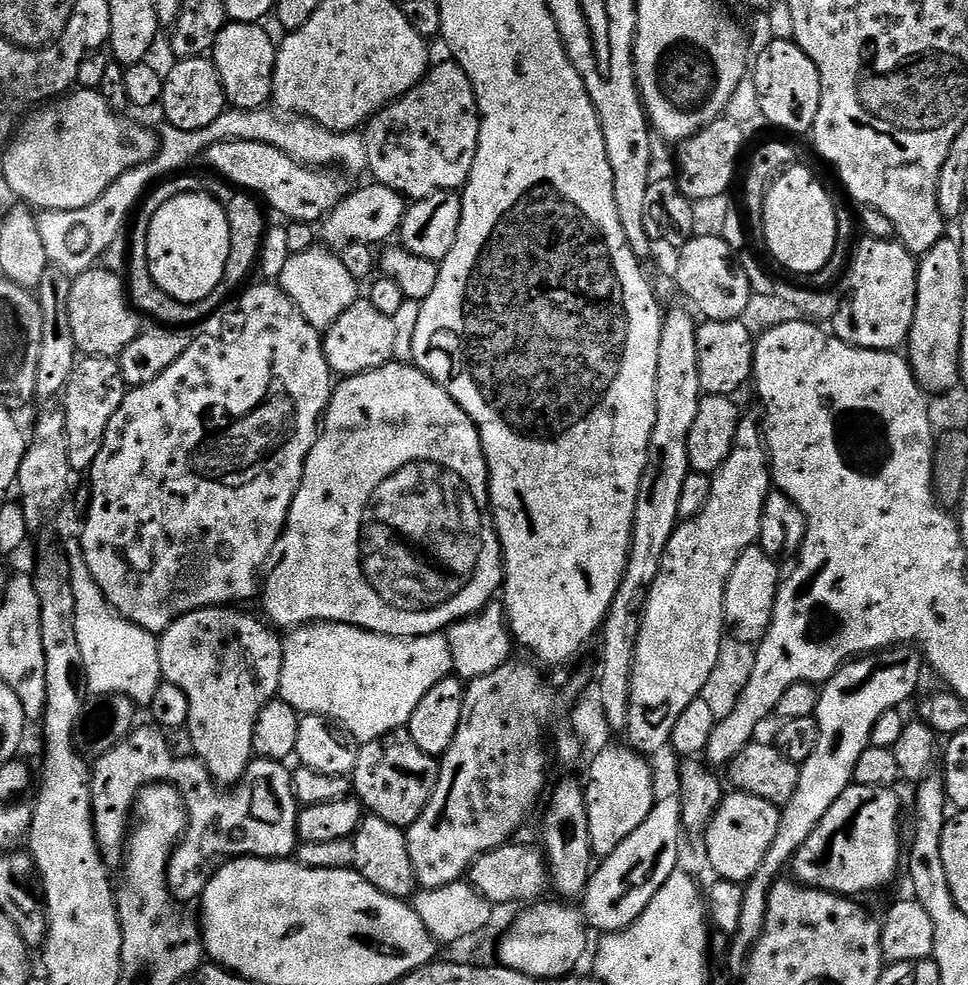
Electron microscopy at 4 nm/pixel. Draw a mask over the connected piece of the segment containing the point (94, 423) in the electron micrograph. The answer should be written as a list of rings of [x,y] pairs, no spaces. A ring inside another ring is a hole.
[[[84,356],[70,374],[62,393],[62,411],[66,422],[66,446],[73,473],[87,473],[94,458],[98,458],[98,450],[102,450],[102,442],[106,438],[106,426],[110,426],[110,418],[114,418],[118,406],[122,406],[125,391],[120,365],[111,356]]]

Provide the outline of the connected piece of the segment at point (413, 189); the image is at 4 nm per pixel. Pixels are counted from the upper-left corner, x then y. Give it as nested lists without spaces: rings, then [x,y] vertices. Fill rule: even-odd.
[[[447,62],[429,67],[428,73],[410,89],[376,113],[368,121],[362,135],[366,154],[367,171],[377,184],[399,192],[409,201],[425,200],[435,192],[450,192],[463,189],[468,183],[468,175],[474,166],[480,133],[480,111],[476,105],[476,95],[467,74],[455,62]]]

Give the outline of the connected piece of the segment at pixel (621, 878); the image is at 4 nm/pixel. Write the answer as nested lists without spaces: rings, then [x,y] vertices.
[[[674,794],[666,797],[663,795],[657,799],[646,821],[642,822],[642,826],[638,826],[638,830],[634,830],[634,834],[630,834],[630,838],[626,838],[626,842],[622,842],[622,846],[618,846],[618,850],[614,850],[614,854],[603,857],[599,861],[598,867],[588,877],[588,885],[582,897],[584,916],[597,928],[597,933],[621,932],[623,928],[629,928],[640,917],[642,910],[646,910],[646,906],[654,898],[654,894],[665,884],[670,874],[677,871],[678,848],[680,840],[682,841],[680,824],[679,797]]]

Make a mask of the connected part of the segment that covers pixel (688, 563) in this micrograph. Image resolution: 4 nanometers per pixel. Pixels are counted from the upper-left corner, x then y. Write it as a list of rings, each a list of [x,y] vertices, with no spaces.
[[[748,414],[741,415],[738,434],[734,434],[734,446],[730,450],[730,458],[726,458],[726,462],[722,462],[722,466],[712,476],[710,498],[706,498],[706,506],[702,506],[702,510],[694,518],[680,520],[677,523],[670,542],[666,542],[666,554],[662,554],[662,566],[658,570],[658,578],[654,578],[654,586],[648,592],[648,601],[644,603],[644,617],[640,623],[640,633],[636,643],[636,657],[632,663],[632,685],[630,686],[628,730],[626,733],[627,739],[633,740],[629,741],[634,745],[637,752],[649,754],[648,752],[660,752],[663,748],[667,749],[672,739],[674,726],[678,723],[678,718],[682,718],[682,710],[686,710],[686,706],[690,706],[690,702],[701,699],[706,686],[706,678],[710,678],[710,670],[714,670],[714,662],[718,662],[718,650],[726,639],[724,595],[726,594],[726,582],[730,578],[730,570],[734,570],[740,555],[759,541],[760,527],[762,526],[762,506],[766,506],[766,498],[772,487],[772,473],[768,463],[768,453],[764,446],[761,421],[757,417],[755,420],[754,417],[748,416]]]

